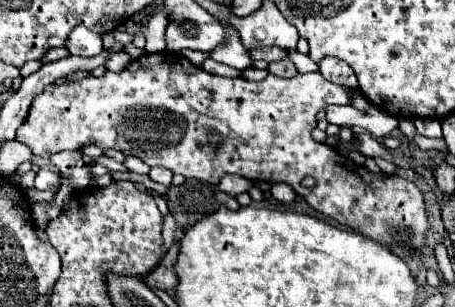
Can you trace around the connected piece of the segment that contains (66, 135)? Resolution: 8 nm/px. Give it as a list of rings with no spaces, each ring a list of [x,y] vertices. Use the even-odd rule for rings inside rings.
[[[156,53],[156,55],[144,55],[140,59],[134,59],[126,69],[122,69],[120,73],[110,73],[106,71],[104,77],[96,79],[96,77],[86,77],[82,81],[76,81],[76,83],[54,83],[54,85],[46,85],[44,91],[34,97],[32,101],[32,107],[30,107],[30,113],[26,117],[26,121],[22,123],[22,127],[16,131],[16,141],[24,143],[26,147],[32,149],[34,155],[38,157],[50,157],[52,153],[58,153],[58,151],[74,151],[74,149],[80,149],[84,145],[98,145],[98,147],[112,147],[112,149],[118,149],[122,151],[124,155],[134,155],[134,157],[140,157],[144,163],[148,163],[150,167],[154,165],[160,165],[160,167],[166,167],[170,169],[172,173],[180,173],[184,177],[194,177],[194,179],[200,179],[200,181],[208,181],[208,183],[218,183],[222,175],[226,173],[236,173],[236,175],[242,175],[242,177],[248,177],[250,181],[280,181],[280,183],[288,183],[298,195],[302,195],[306,199],[306,203],[310,207],[314,207],[318,213],[326,215],[326,217],[332,217],[334,221],[338,221],[340,225],[344,227],[350,227],[354,231],[360,231],[362,235],[378,241],[378,243],[386,243],[386,245],[408,245],[416,251],[420,251],[424,245],[426,245],[426,231],[428,231],[428,219],[426,219],[426,209],[424,209],[424,197],[420,193],[420,189],[408,181],[408,179],[402,179],[398,175],[386,175],[386,173],[372,173],[368,171],[366,167],[362,165],[356,165],[352,163],[348,157],[344,157],[342,153],[338,153],[334,147],[326,145],[326,143],[316,143],[312,137],[310,137],[310,131],[316,127],[316,115],[320,109],[326,109],[329,105],[352,105],[352,89],[346,89],[342,85],[334,85],[330,81],[326,81],[322,77],[322,73],[306,73],[306,75],[296,75],[292,79],[282,79],[282,77],[276,77],[276,75],[268,75],[264,81],[260,83],[254,83],[254,81],[246,81],[242,77],[238,79],[228,79],[228,77],[220,77],[220,75],[212,75],[212,73],[206,73],[204,69],[192,65],[186,57],[178,55],[178,53]],[[206,127],[210,129],[216,129],[222,137],[222,145],[218,149],[210,149],[206,147]],[[304,177],[314,177],[316,179],[316,185],[312,189],[306,189],[300,185],[300,181]]]

